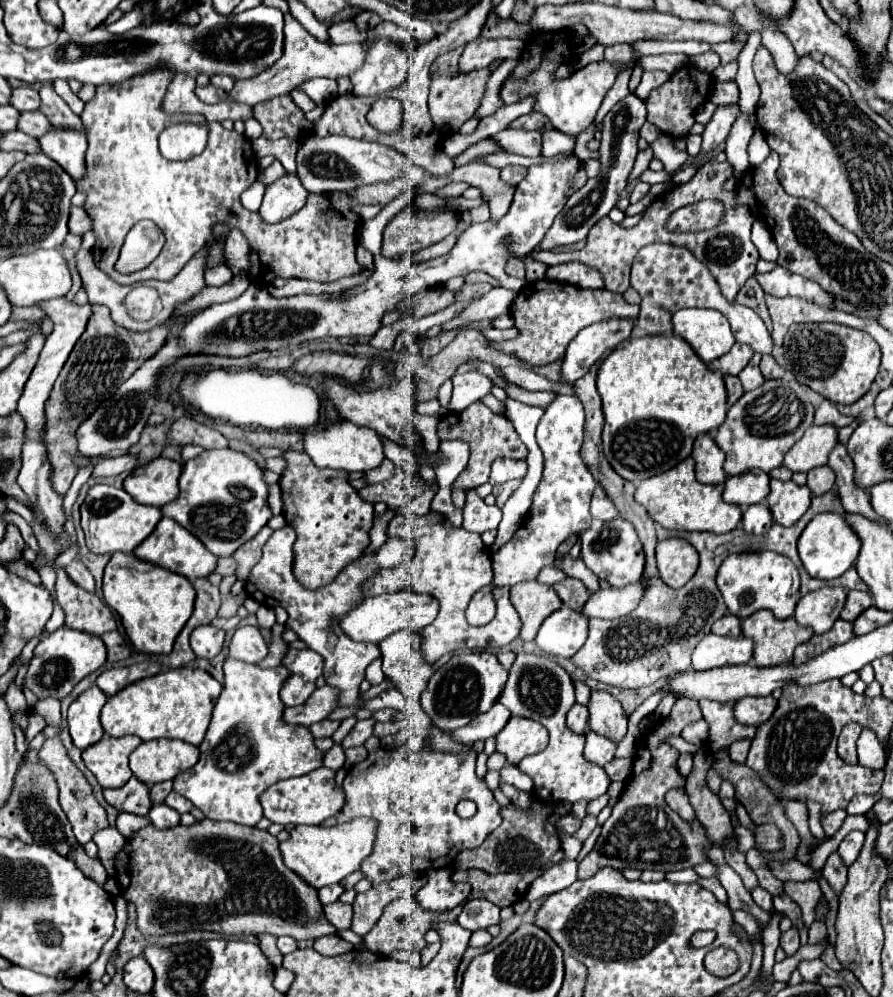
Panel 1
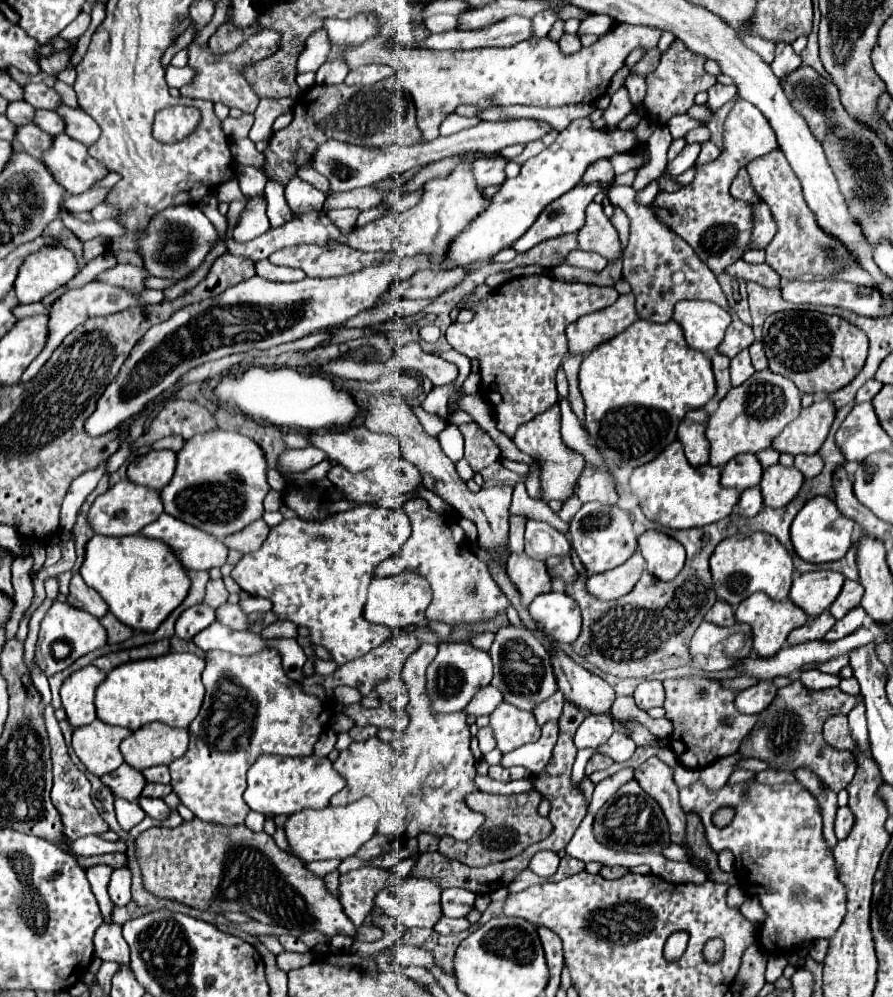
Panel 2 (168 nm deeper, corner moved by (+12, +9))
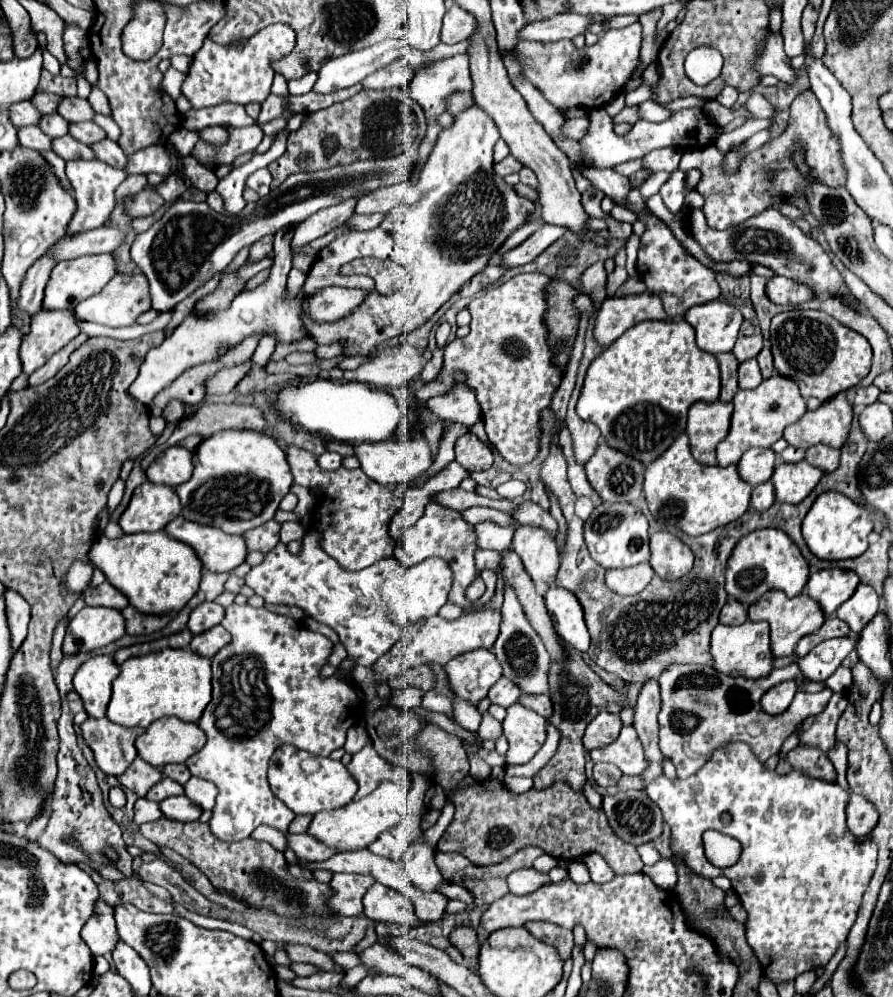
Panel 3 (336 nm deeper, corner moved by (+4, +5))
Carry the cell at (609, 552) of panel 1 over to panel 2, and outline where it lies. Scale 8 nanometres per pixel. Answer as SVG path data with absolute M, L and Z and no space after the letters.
M596 501L582 505L582 509L570 521L568 535L572 541L572 549L576 551L588 573L604 573L622 565L638 547L630 515L616 505L602 505Z

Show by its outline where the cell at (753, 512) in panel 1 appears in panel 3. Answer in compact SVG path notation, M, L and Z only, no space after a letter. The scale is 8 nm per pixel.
M760 483L752 489L752 507L756 511L766 511L774 503L774 487L772 483Z

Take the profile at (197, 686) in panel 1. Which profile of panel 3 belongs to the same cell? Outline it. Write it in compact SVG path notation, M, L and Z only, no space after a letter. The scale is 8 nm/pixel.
M164 649L126 659L112 685L112 699L108 703L106 717L124 727L148 727L164 715L196 723L204 707L210 703L210 679L210 659L196 655L190 649Z

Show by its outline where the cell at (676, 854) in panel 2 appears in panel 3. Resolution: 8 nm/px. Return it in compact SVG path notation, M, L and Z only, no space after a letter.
M653 843L640 845L638 847L638 853L640 853L642 861L646 861L646 865L654 865L660 859L660 855L658 855L658 851L656 851Z

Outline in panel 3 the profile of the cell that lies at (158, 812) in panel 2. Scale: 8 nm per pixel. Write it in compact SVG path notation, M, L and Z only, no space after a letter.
M176 795L176 797L168 797L160 803L162 813L168 819L176 819L176 821L196 821L202 815L202 807L192 803L186 795Z

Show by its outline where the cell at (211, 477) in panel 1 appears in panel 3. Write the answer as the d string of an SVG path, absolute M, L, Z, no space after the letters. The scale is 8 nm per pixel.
M226 429L204 439L194 451L192 477L176 487L182 501L182 517L202 525L220 527L226 533L242 535L264 525L278 511L280 501L294 483L284 449L274 437L258 431Z

